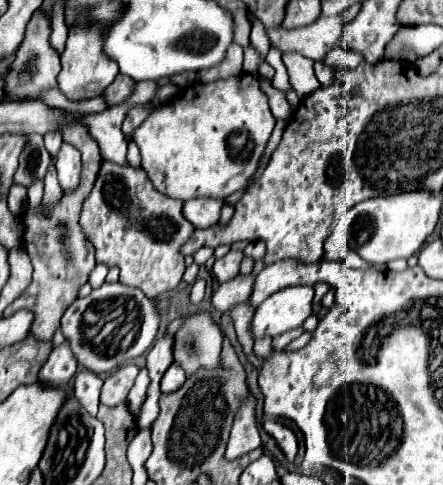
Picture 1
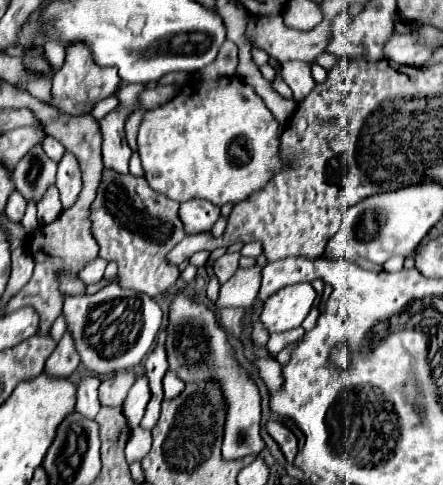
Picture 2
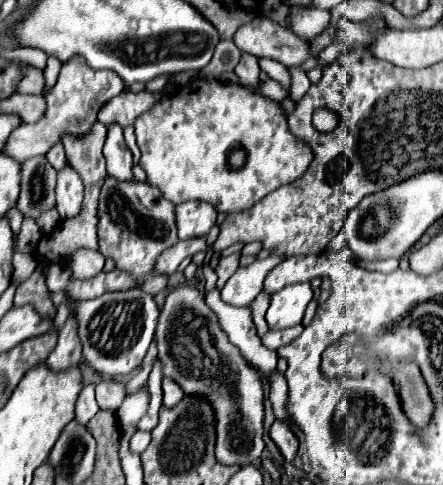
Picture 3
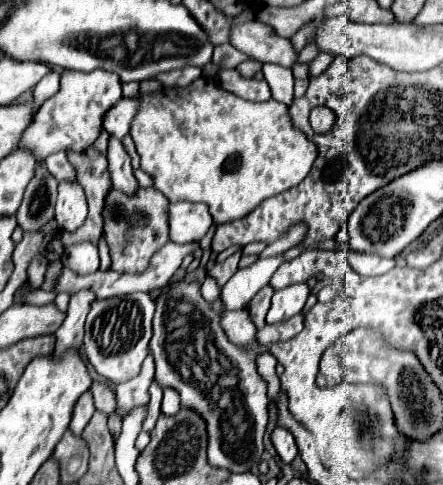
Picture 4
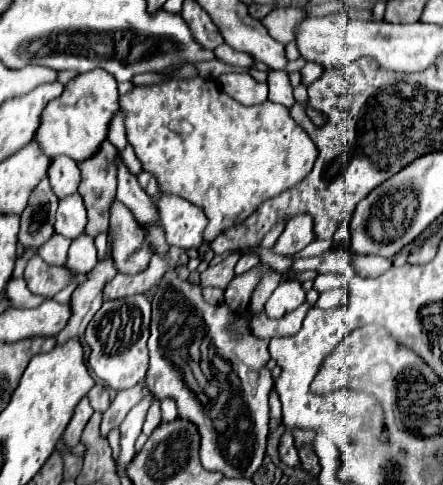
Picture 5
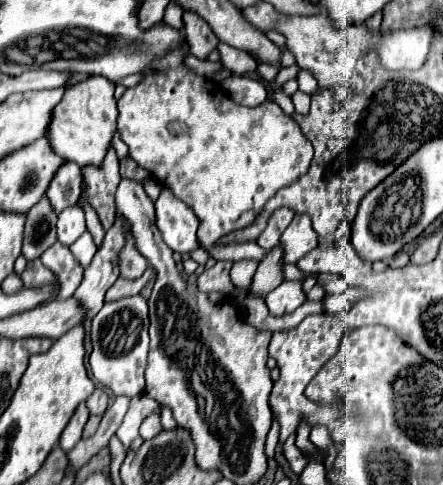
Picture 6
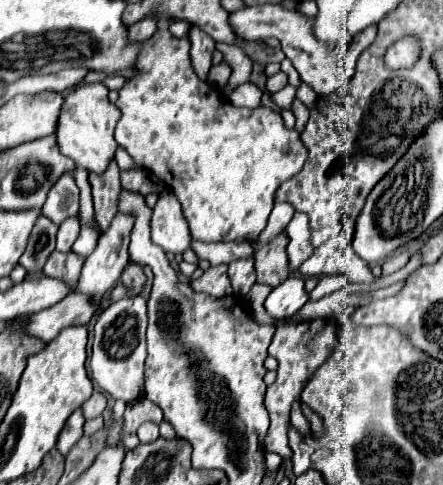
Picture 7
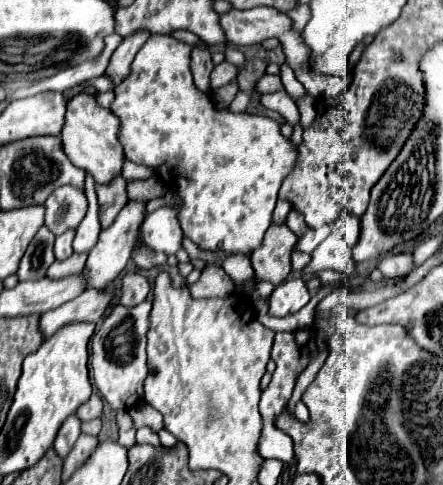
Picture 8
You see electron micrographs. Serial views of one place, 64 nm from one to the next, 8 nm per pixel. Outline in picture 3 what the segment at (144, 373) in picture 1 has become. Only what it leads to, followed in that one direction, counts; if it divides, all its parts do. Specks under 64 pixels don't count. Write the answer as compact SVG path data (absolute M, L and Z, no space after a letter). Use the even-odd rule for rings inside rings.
M140 390L140 392L128 396L116 414L122 420L122 424L136 424L144 416L146 408L148 408L148 394L146 394L146 390Z

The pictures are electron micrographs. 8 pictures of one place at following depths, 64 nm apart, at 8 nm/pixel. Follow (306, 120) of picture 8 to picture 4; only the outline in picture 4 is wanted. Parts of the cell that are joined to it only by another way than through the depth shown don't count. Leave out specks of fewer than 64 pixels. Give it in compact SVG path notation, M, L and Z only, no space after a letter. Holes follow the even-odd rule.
M316 56L312 62L310 62L310 66L308 66L308 76L310 78L316 78L316 76L320 76L328 66L330 66L330 62L332 60L328 60L328 56Z

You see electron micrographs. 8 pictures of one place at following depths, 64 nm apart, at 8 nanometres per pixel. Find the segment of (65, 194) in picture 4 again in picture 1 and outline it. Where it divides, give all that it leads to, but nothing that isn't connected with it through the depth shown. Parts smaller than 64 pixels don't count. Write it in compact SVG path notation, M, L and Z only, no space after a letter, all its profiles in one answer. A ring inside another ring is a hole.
M62 144L58 156L56 156L56 174L58 182L64 190L64 194L70 194L80 184L80 152L72 148L70 144Z

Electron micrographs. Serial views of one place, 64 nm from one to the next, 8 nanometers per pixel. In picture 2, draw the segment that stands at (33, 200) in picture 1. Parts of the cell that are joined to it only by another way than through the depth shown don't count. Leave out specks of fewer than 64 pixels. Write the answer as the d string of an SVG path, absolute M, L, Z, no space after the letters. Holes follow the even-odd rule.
M30 202L28 208L26 208L26 214L22 218L22 224L24 224L24 230L26 230L26 240L38 230L38 220L36 220L36 204Z

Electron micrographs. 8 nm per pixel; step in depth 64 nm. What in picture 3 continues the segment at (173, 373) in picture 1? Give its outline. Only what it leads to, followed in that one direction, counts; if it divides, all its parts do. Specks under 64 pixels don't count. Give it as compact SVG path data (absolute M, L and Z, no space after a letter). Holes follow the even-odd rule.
M162 380L162 388L164 388L164 406L166 408L174 408L184 398L184 392L180 392L180 386L172 384L172 380Z

